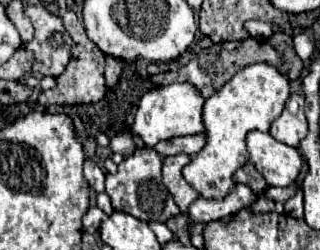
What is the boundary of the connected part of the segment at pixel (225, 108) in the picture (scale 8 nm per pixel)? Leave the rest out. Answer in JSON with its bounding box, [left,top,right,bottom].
[184,63,290,199]

